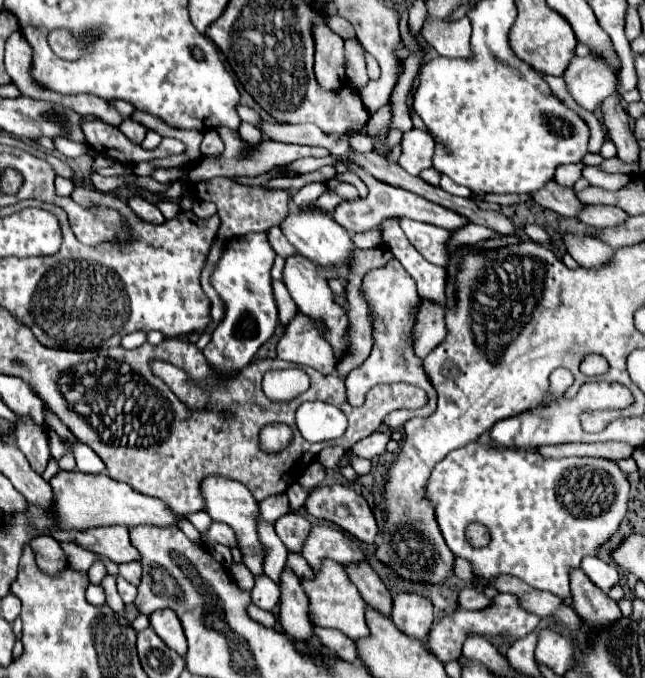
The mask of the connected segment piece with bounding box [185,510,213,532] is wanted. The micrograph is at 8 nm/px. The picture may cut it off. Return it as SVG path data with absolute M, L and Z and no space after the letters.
M201 510L201 512L191 512L191 514L185 514L187 516L187 520L199 530L199 532L205 532L209 526L211 526L211 518Z

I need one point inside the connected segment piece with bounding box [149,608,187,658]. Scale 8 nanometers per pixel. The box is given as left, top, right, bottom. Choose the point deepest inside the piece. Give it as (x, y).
(165, 623)

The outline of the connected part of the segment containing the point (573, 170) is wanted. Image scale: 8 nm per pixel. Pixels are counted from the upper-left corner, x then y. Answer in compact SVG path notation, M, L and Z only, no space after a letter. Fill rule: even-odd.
M567 164L567 166L559 166L554 175L556 182L565 187L572 187L575 180L581 178L581 168L583 164Z

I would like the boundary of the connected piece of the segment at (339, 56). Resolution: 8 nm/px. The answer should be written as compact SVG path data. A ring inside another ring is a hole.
M325 24L313 28L315 36L315 76L323 90L339 92L346 82L343 40Z

